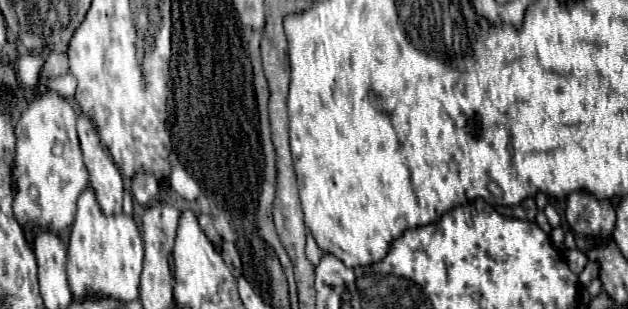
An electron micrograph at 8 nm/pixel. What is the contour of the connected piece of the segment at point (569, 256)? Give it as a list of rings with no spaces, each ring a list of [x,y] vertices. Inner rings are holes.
[[[572,249],[572,251],[566,251],[566,263],[570,265],[572,273],[580,275],[582,269],[586,267],[586,263],[588,263],[588,257],[580,249]]]

